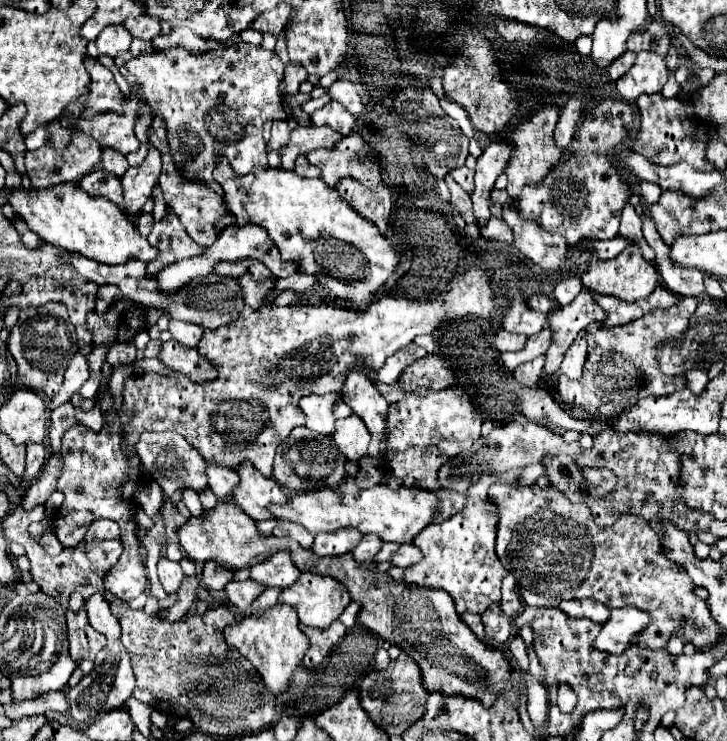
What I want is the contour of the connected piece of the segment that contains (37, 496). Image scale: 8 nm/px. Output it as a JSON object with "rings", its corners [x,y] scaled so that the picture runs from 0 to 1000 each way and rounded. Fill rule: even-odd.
{"rings":[[[70,615],[67,623],[62,626],[62,632],[56,634],[56,640],[51,642],[51,650],[43,650],[43,656],[37,659],[37,664],[29,675],[29,683],[34,688],[43,688],[51,680],[62,680],[76,664],[76,653],[78,653],[81,640],[84,640],[84,618]]]}

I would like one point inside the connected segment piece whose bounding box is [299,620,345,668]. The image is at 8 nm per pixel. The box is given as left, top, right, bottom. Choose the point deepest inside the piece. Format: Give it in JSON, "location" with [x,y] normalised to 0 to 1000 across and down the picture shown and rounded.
{"location":[443,865]}

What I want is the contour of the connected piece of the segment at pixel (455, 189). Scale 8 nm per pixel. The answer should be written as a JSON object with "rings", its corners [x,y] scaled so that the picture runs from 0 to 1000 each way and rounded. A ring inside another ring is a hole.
{"rings":[[[612,235],[612,246],[615,246],[618,256],[620,256],[623,281],[626,281],[626,283],[634,283],[634,286],[648,283],[648,267],[645,267],[645,262],[620,240],[620,235]]]}

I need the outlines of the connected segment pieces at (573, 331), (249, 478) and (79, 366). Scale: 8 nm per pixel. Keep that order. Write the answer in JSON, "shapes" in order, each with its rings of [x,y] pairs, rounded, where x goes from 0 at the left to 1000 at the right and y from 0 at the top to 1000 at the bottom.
{"shapes":[[[[799,389],[796,399],[780,413],[763,416],[763,421],[755,426],[755,440],[761,443],[761,464],[752,472],[752,489],[744,507],[758,507],[769,499],[774,478],[785,462],[818,432],[832,432],[832,418],[816,405],[816,397],[807,389]]],[[[334,623],[326,634],[331,642],[331,653],[320,661],[323,677],[343,694],[348,702],[378,702],[370,694],[373,680],[395,680],[398,669],[376,645],[365,645],[345,629],[345,623]]],[[[103,478],[103,483],[98,486],[98,491],[89,499],[89,516],[84,521],[84,529],[70,540],[70,553],[76,553],[78,548],[84,548],[87,543],[95,540],[95,532],[106,529],[117,513],[122,510],[122,499],[120,499],[120,486],[114,478]]]]}

